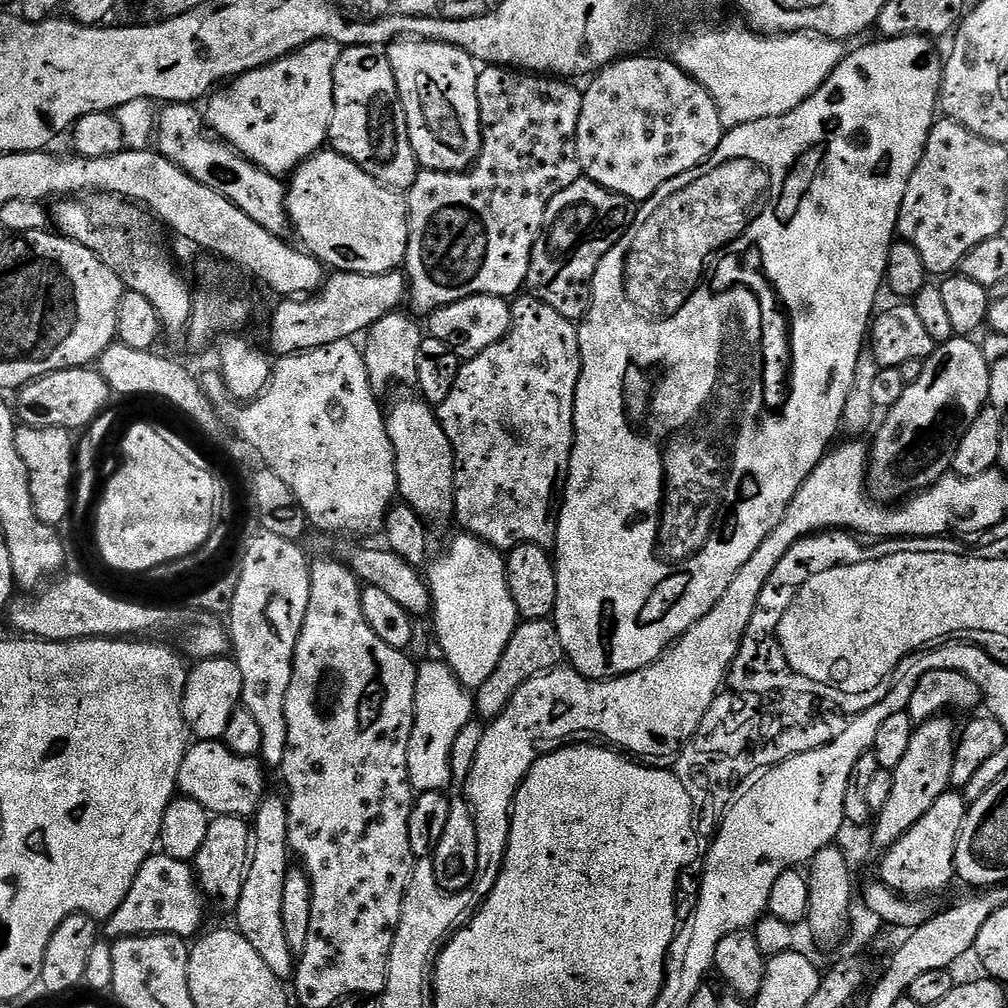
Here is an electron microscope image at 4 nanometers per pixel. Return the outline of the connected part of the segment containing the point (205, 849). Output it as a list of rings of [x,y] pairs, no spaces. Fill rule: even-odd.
[[[216,816],[209,819],[206,842],[202,842],[202,850],[198,850],[194,861],[200,891],[209,901],[216,900],[218,907],[235,910],[238,898],[242,898],[242,886],[246,886],[248,862],[251,858],[252,833],[247,819],[239,816]]]

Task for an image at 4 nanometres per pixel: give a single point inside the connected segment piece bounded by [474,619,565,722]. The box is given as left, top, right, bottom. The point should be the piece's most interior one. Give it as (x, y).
(534, 648)

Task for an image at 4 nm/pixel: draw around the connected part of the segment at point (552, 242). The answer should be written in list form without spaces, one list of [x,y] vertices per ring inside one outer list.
[[[587,178],[576,180],[562,194],[558,194],[546,206],[546,218],[538,238],[534,242],[534,250],[530,258],[530,270],[526,281],[527,291],[538,302],[546,302],[553,310],[558,310],[562,318],[573,322],[583,321],[584,316],[592,305],[592,279],[606,254],[632,227],[632,217],[634,215],[633,201],[628,200],[622,194],[614,194],[602,186],[598,186],[594,181]]]

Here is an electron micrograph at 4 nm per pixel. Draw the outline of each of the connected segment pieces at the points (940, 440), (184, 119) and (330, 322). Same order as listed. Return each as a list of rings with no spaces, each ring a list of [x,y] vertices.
[[[956,336],[945,344],[937,344],[924,361],[918,382],[907,385],[902,398],[883,413],[870,443],[866,484],[871,499],[892,506],[925,492],[949,475],[962,434],[989,403],[992,369],[983,347],[974,341]]]
[[[195,103],[164,104],[156,113],[155,151],[162,153],[174,166],[186,170],[190,178],[210,186],[210,190],[230,198],[238,210],[243,210],[253,222],[258,222],[270,234],[287,237],[292,232],[288,220],[286,184],[281,177],[250,163],[238,149],[206,131],[206,120]]]
[[[333,271],[325,279],[322,291],[311,298],[284,298],[272,312],[272,325],[268,328],[268,340],[276,351],[277,357],[293,356],[296,352],[309,352],[318,346],[330,346],[330,342],[350,340],[367,333],[369,328],[378,322],[378,318],[386,318],[386,314],[397,311],[400,304],[409,299],[410,289],[408,277],[403,271],[386,274],[354,274],[353,272]]]

